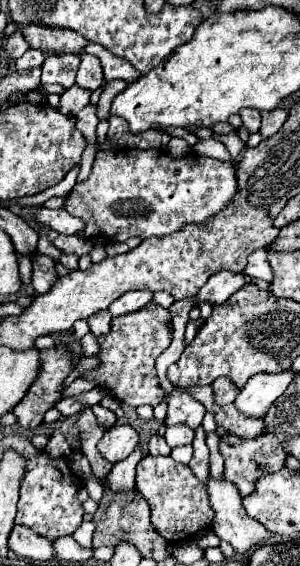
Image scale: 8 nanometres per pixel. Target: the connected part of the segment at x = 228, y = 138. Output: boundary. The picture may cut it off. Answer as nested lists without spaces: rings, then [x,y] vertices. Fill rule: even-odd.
[[[219,135],[217,139],[225,145],[231,157],[233,157],[234,160],[237,159],[239,153],[241,153],[241,149],[243,149],[243,143],[241,143],[239,135]]]

